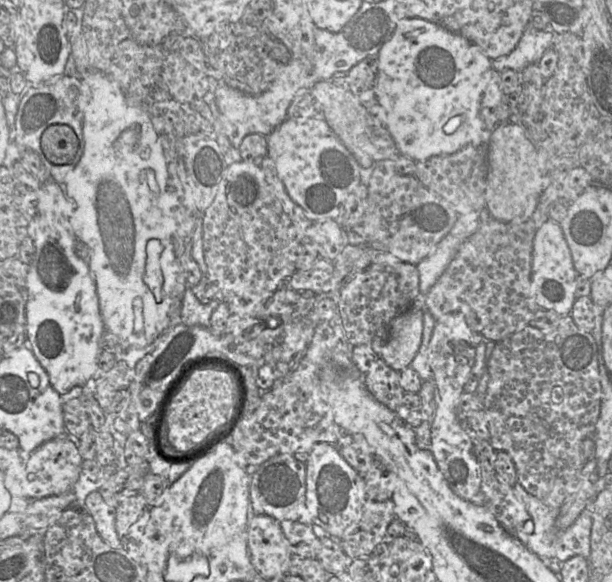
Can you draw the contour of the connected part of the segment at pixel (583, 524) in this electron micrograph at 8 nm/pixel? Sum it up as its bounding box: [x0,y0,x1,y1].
[513,481,592,562]

